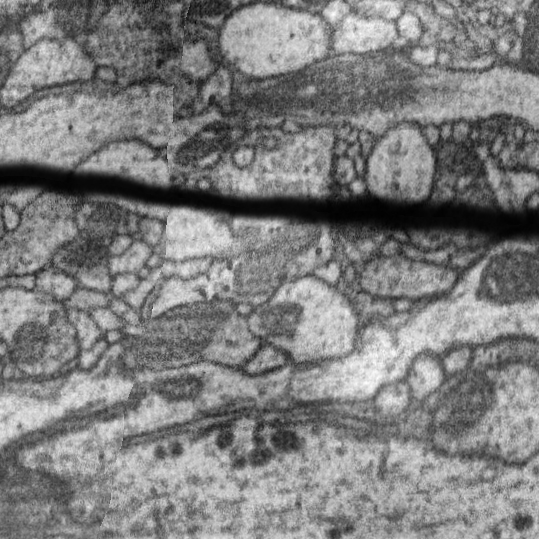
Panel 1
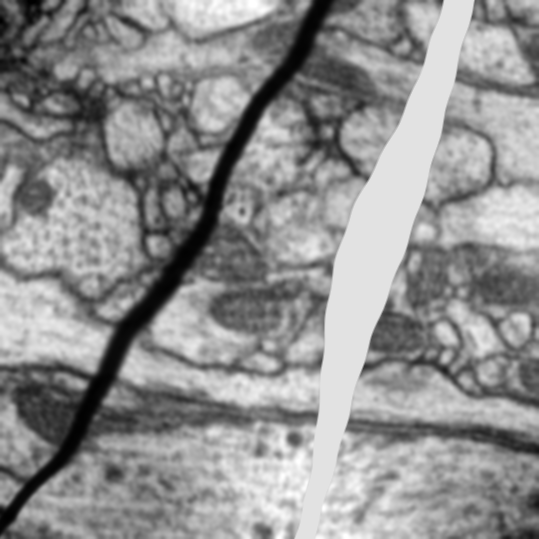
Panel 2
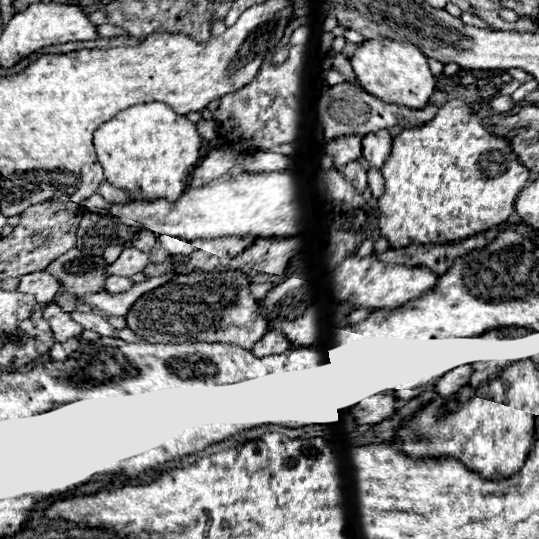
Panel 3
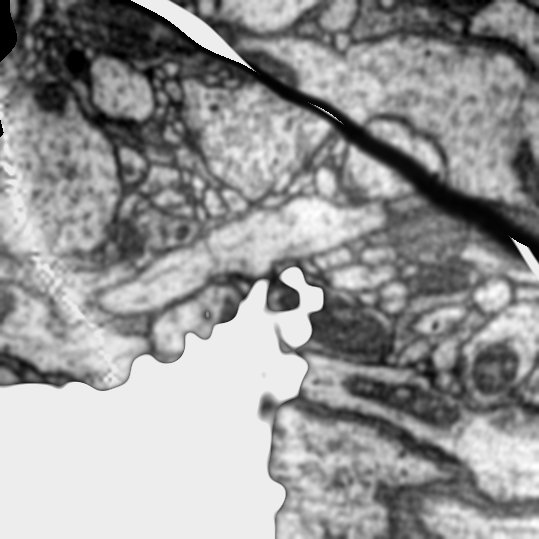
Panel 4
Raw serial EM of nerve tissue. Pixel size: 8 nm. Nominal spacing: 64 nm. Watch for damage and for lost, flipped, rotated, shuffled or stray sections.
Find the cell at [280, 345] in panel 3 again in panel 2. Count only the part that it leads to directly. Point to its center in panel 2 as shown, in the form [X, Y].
[260, 362]

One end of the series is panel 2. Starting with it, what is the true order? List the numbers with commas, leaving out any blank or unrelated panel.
2, 1, 3, 4

